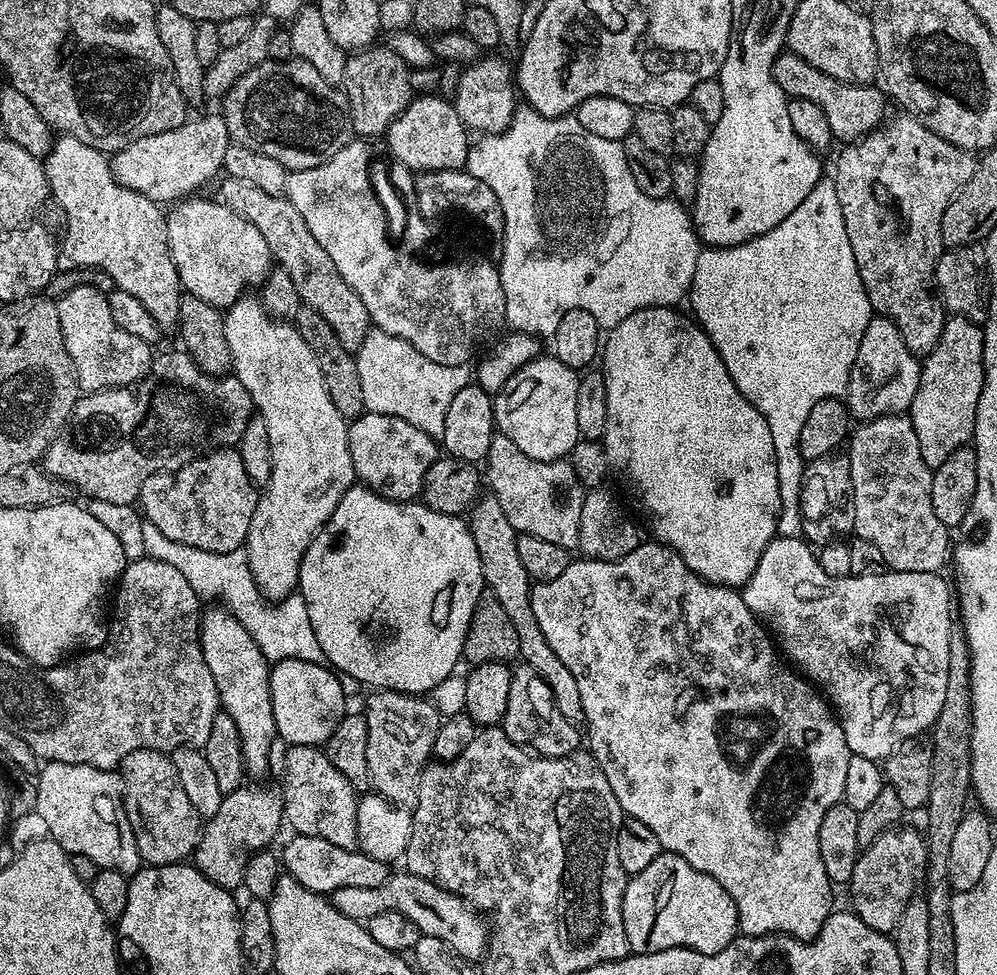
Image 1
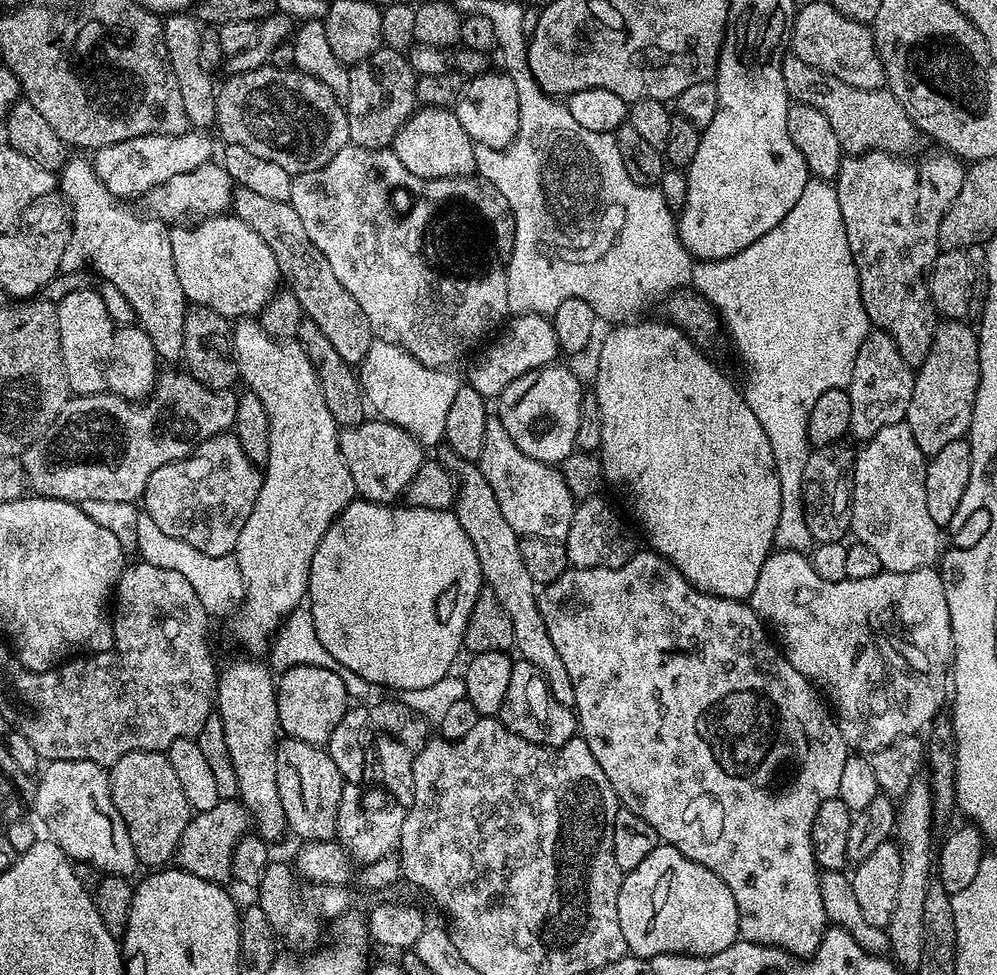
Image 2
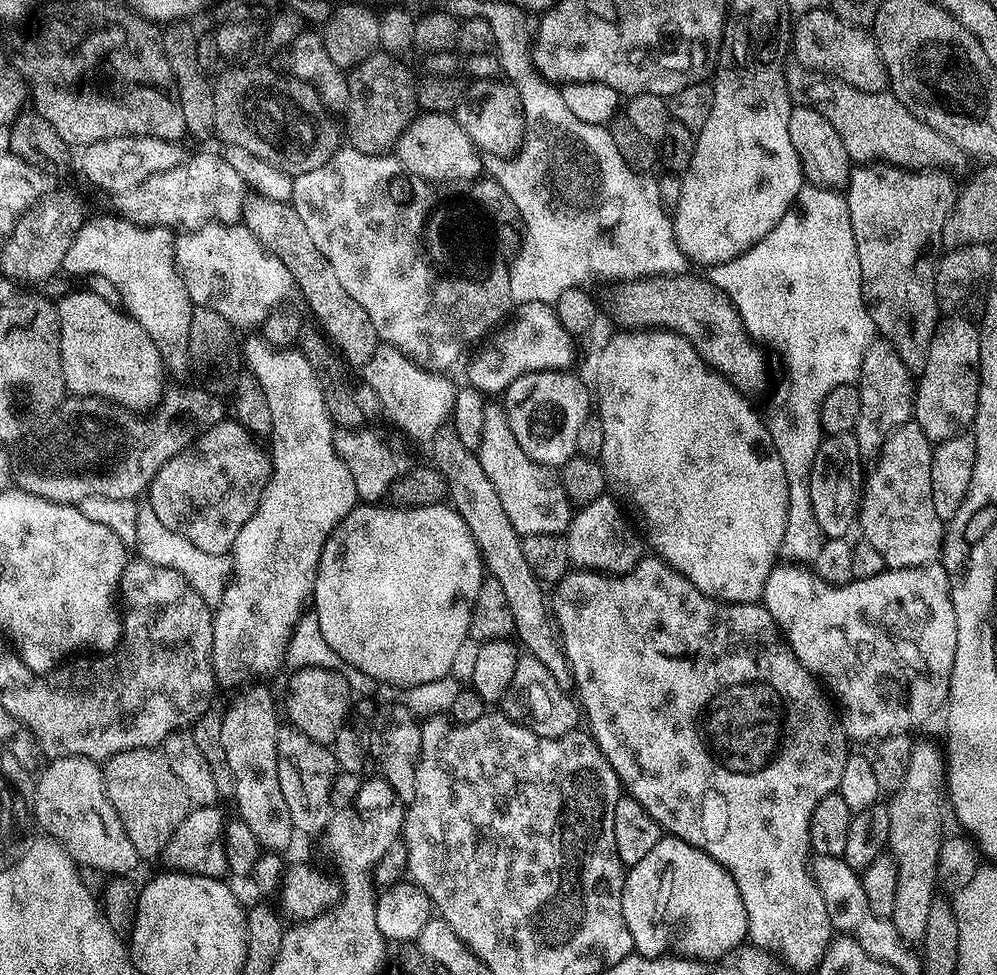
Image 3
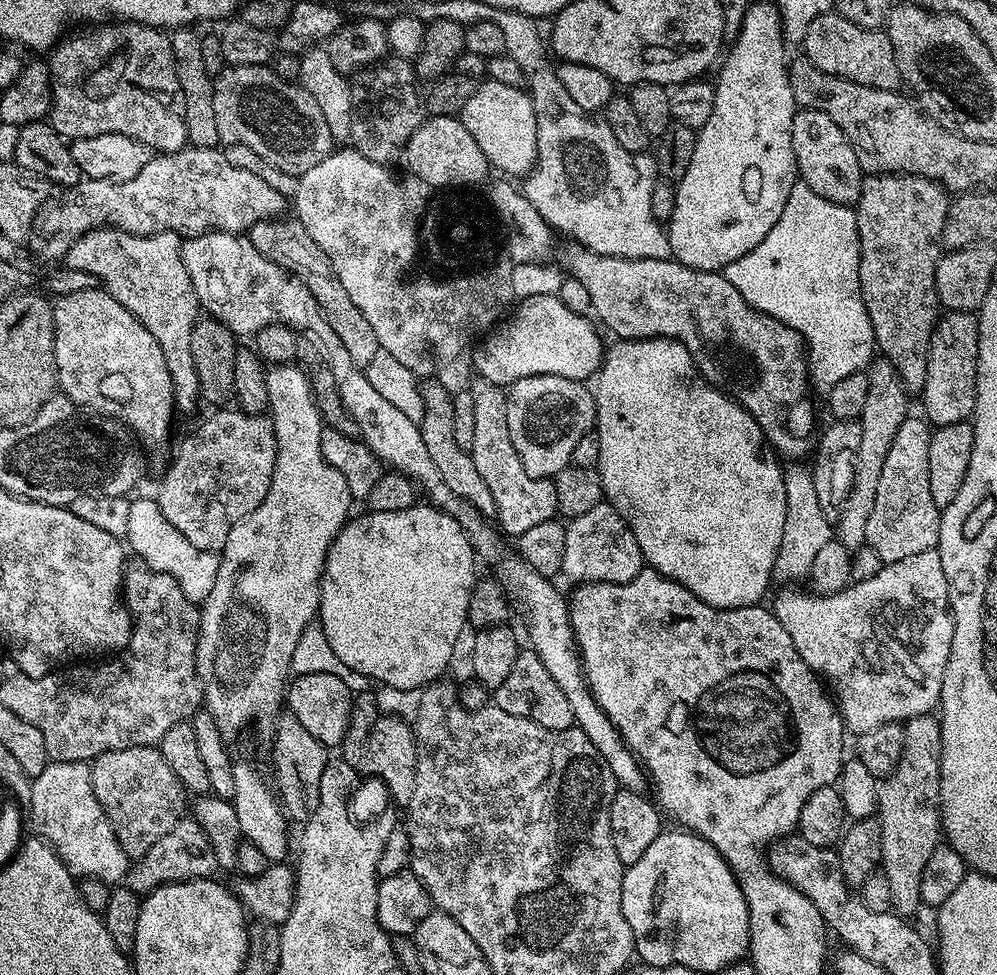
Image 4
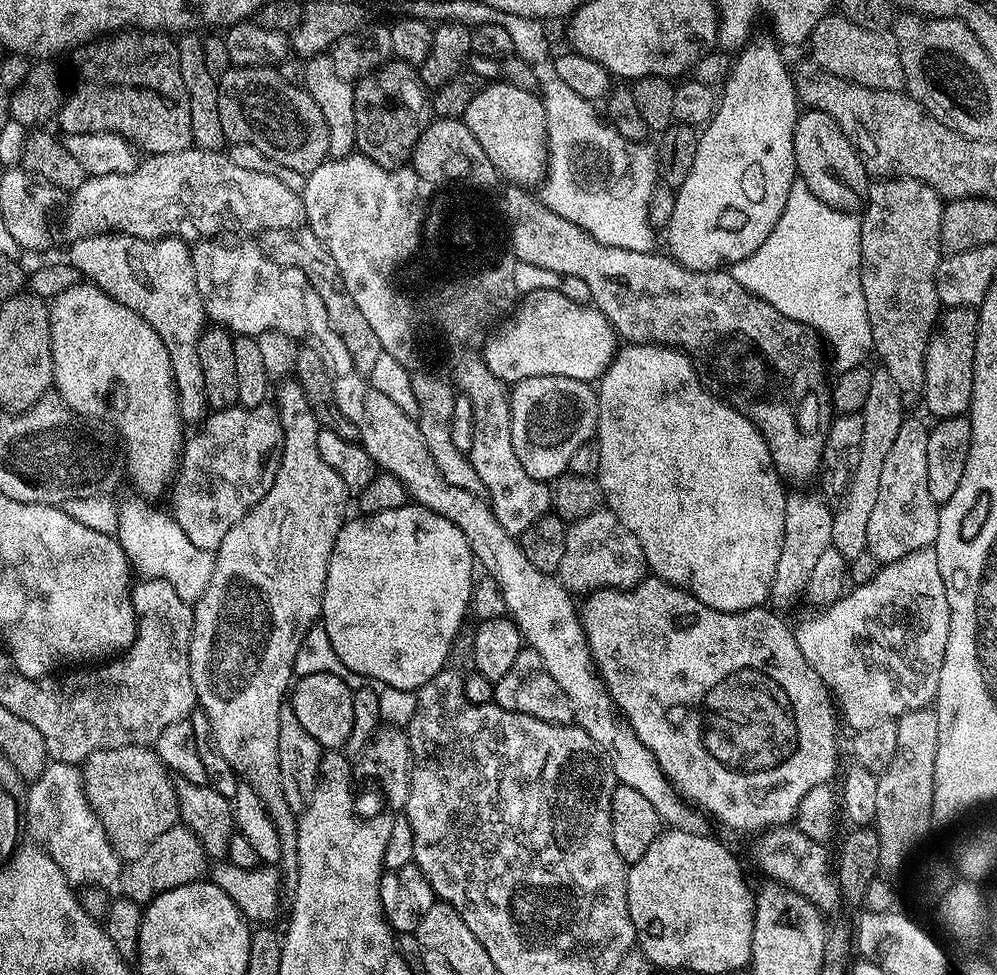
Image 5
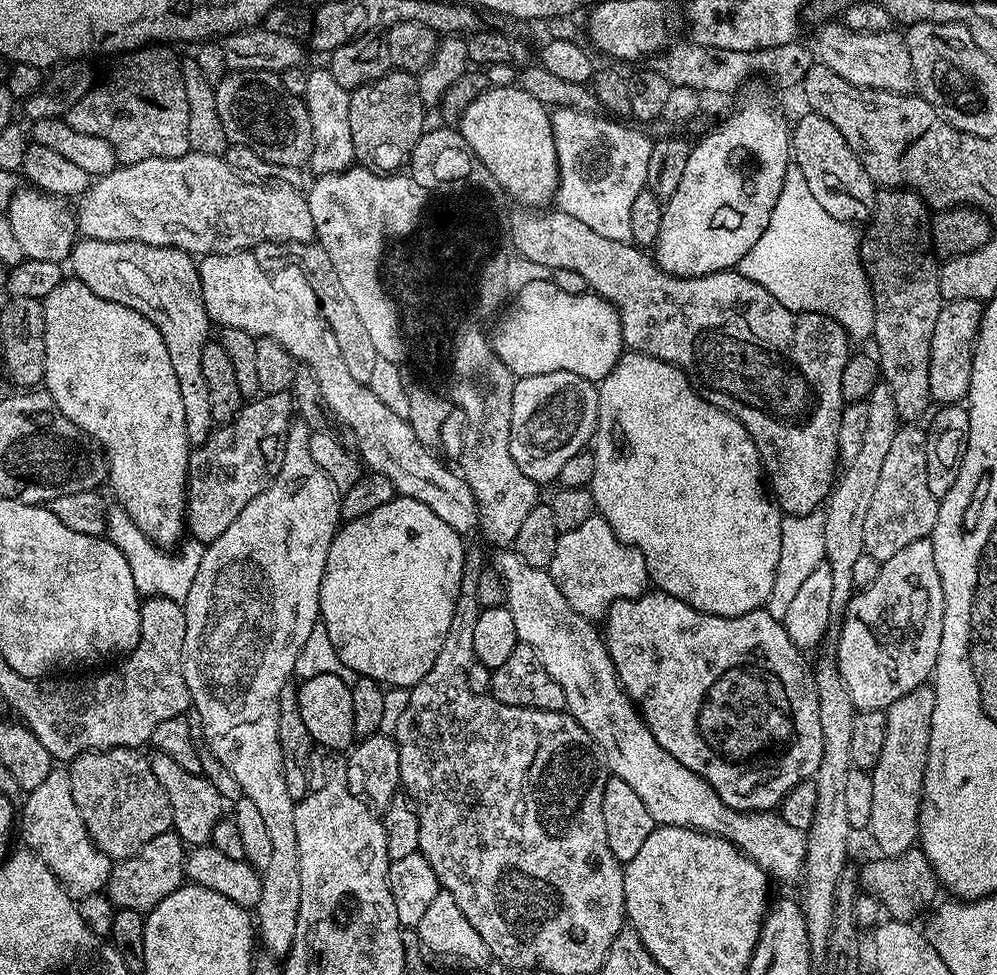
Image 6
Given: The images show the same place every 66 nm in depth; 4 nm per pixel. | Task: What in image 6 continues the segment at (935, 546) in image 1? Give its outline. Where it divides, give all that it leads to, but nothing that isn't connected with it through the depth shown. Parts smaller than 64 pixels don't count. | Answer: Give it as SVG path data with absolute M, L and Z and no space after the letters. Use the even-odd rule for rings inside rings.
M908 422L894 434L894 442L882 466L878 487L874 489L874 499L866 514L864 551L878 561L894 558L898 550L906 550L910 542L927 540L932 535L940 502L930 494L926 482L928 463L926 462L926 442L928 433L919 423Z

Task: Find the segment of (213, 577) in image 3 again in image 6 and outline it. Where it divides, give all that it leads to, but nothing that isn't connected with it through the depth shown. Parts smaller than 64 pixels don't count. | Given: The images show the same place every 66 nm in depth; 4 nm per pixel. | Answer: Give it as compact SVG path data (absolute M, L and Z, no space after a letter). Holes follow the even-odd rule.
M119 506L107 509L105 518L106 539L118 550L122 550L122 558L130 562L130 574L134 574L134 586L140 591L141 597L161 596L170 598L175 604L183 605L184 599L190 594L190 586L194 586L194 574L198 574L198 566L202 562L204 548L195 543L188 542L171 556L171 551L165 550L161 545L155 544L126 514L126 510ZM185 547L185 548L184 548ZM196 547L196 548L195 548ZM184 548L184 549L183 549Z

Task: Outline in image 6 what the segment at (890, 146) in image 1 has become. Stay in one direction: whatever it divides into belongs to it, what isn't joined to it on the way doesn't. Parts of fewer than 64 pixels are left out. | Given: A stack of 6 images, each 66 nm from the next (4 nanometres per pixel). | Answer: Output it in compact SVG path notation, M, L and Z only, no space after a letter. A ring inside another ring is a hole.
M884 188L876 193L874 214L866 231L868 233L863 233L860 242L860 261L872 286L874 355L880 362L883 383L888 384L894 394L894 406L898 406L901 421L916 422L924 411L929 411L928 404L933 403L930 394L930 338L934 338L934 326L942 307L940 269L930 235L930 209L916 192L907 188Z

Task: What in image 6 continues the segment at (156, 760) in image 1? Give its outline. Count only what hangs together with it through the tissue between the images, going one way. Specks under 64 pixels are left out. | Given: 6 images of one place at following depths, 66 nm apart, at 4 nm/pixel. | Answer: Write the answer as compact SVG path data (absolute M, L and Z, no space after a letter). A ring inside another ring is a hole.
M135 748L83 752L66 768L70 790L92 841L113 861L135 856L158 834L172 828L172 807L166 790L154 778L151 759Z

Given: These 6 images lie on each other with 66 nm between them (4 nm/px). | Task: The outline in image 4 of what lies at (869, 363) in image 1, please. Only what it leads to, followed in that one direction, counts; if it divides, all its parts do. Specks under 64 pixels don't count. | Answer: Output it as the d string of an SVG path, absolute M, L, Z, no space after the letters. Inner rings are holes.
M873 359L866 369L868 389L866 404L862 406L858 423L861 441L858 442L854 482L846 502L834 520L834 536L850 550L863 548L866 544L866 521L870 518L870 510L874 508L874 494L878 492L878 477L882 474L882 462L886 460L886 450L890 450L890 442L894 442L894 434L898 434L898 426L908 419L909 393L904 391L900 375L894 370L889 360Z

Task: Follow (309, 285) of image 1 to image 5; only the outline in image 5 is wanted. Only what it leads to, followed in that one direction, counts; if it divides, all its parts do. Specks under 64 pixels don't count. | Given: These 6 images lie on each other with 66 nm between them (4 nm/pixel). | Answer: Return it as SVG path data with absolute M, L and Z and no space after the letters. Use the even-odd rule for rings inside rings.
M287 228L286 230L265 230L265 232L259 233L258 243L267 260L303 270L308 283L316 291L318 298L322 298L322 302L326 306L326 318L330 322L330 326L336 331L338 338L342 338L342 342L346 342L346 350L352 359L353 369L361 374L374 370L381 354L378 338L375 337L374 330L366 323L362 310L358 310L358 306L354 306L350 294L341 284L334 262L328 251L320 244L319 238L307 230Z

